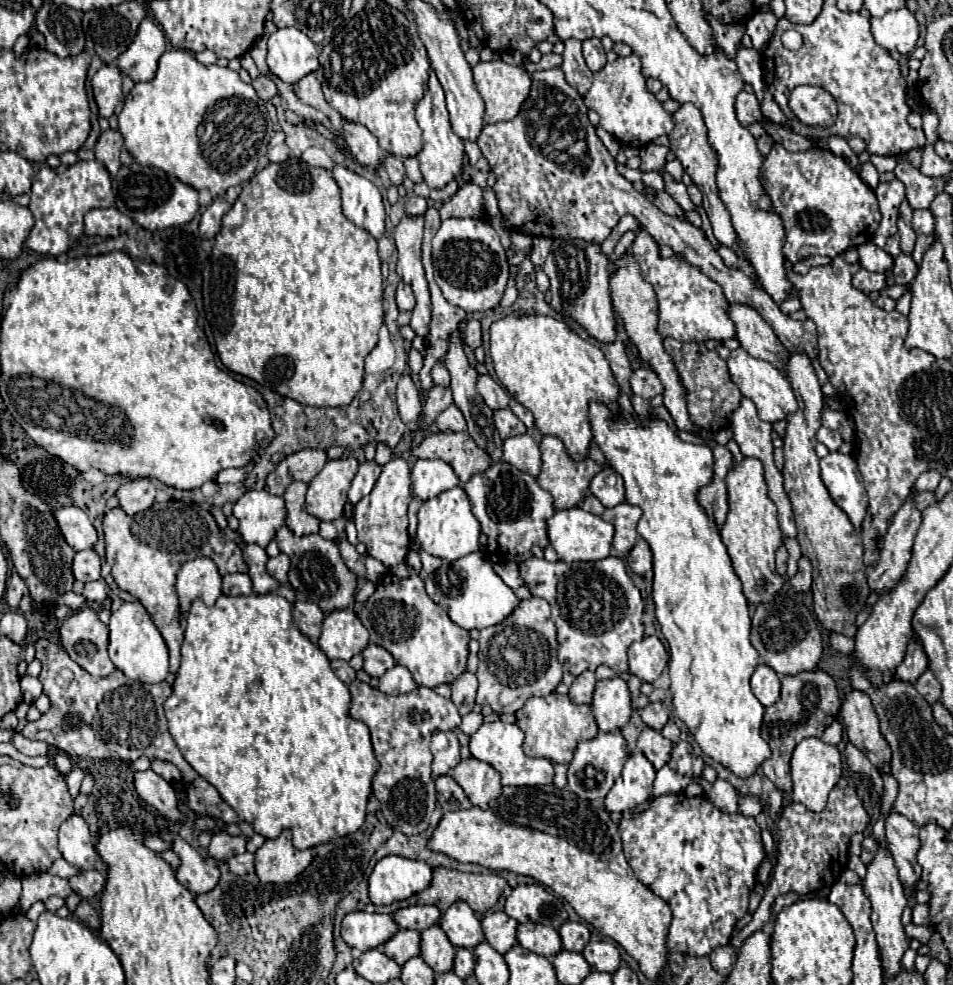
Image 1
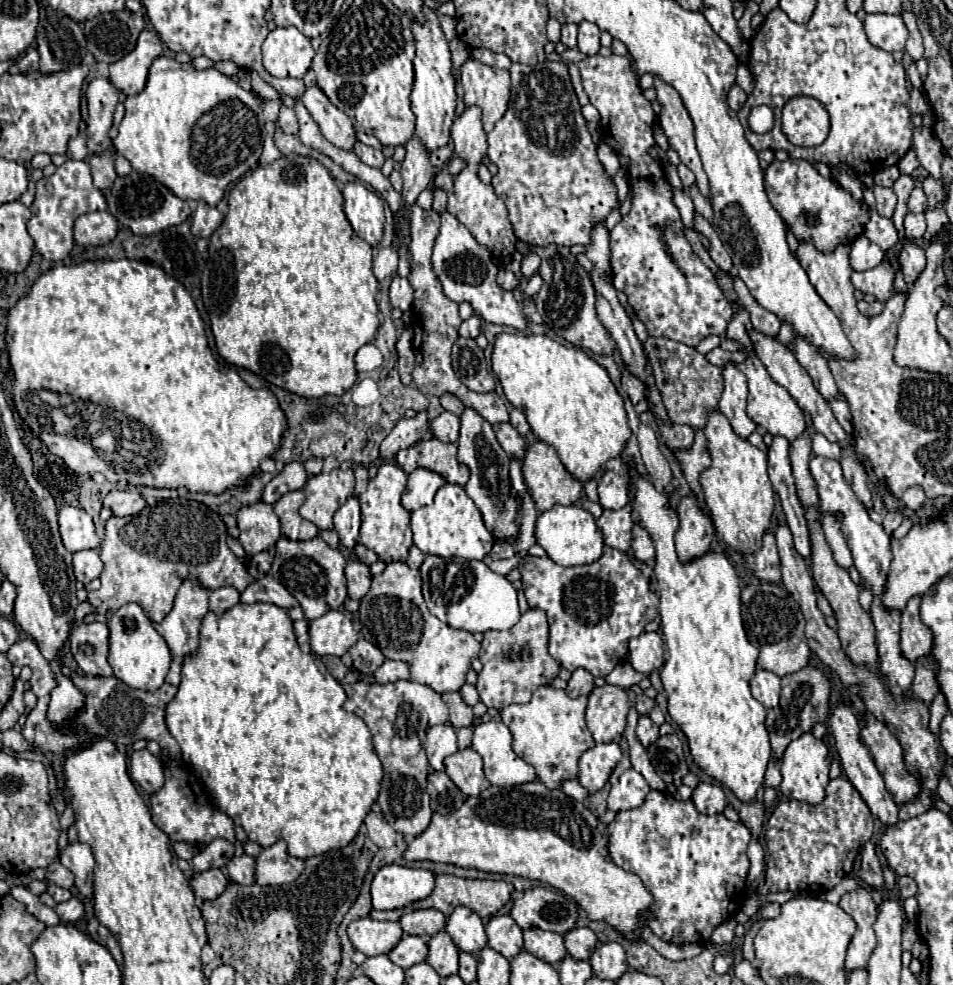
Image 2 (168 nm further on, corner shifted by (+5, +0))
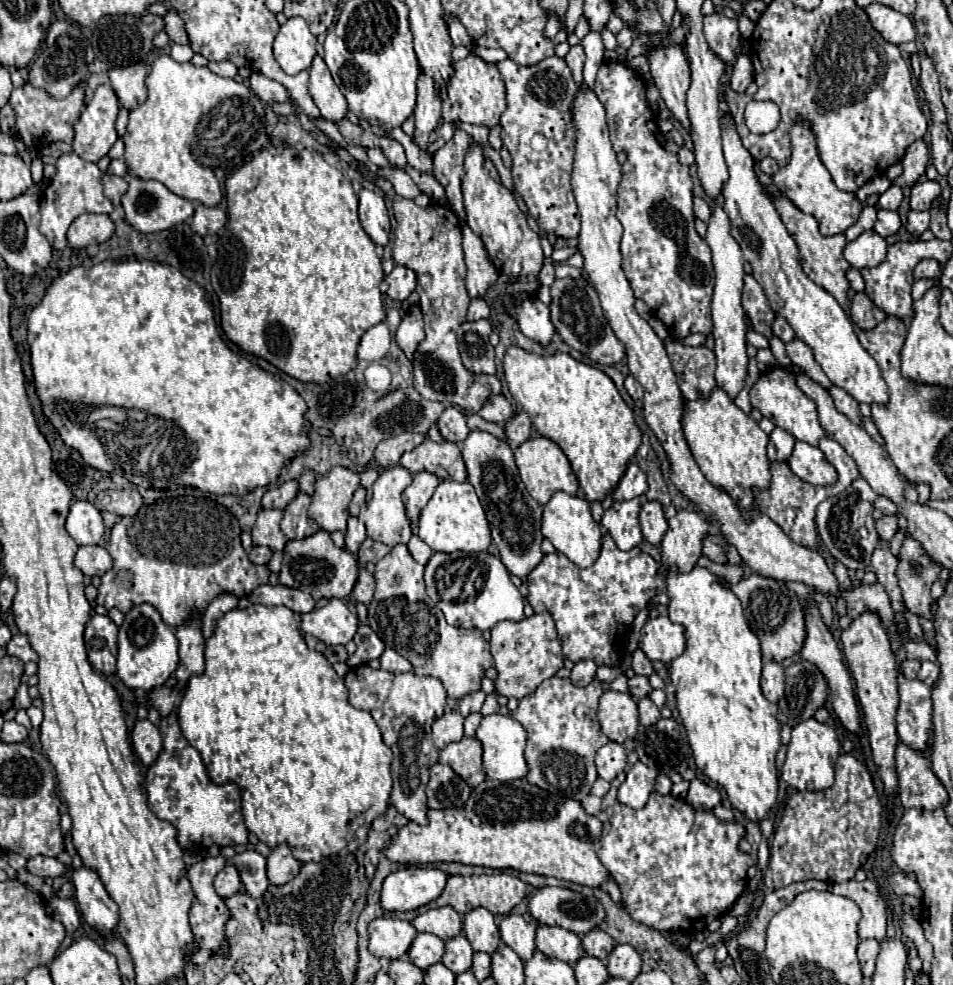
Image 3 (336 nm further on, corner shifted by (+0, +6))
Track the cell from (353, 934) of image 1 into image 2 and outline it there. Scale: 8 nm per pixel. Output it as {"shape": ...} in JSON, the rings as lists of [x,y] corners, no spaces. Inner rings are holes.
{"shape":[[[371,917],[357,919],[347,929],[355,949],[367,957],[389,953],[403,937],[403,929],[393,921],[375,921]]]}

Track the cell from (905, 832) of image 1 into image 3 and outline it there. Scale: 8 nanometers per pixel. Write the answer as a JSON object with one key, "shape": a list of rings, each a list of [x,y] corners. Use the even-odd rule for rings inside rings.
{"shape":[[[818,609],[806,613],[806,629],[808,629],[808,635],[806,635],[806,643],[800,651],[800,655],[814,663],[822,675],[826,677],[828,681],[828,687],[830,687],[830,693],[832,693],[832,707],[834,707],[834,713],[836,717],[840,719],[840,723],[854,735],[860,735],[862,729],[860,729],[860,711],[858,711],[858,705],[856,705],[856,697],[854,697],[854,687],[852,687],[852,679],[844,667],[844,661],[842,661],[842,653],[830,633],[830,629],[824,625],[824,621],[820,619],[820,613]]]}

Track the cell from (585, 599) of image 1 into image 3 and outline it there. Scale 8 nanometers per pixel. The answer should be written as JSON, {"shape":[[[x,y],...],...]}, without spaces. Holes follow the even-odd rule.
{"shape":[[[610,535],[602,537],[602,549],[600,557],[596,563],[588,569],[576,567],[572,561],[568,561],[562,553],[552,553],[544,555],[542,563],[538,563],[532,573],[528,575],[528,601],[536,613],[548,611],[554,617],[556,629],[558,629],[558,639],[562,643],[562,653],[578,663],[582,659],[592,659],[598,667],[608,665],[608,667],[618,667],[622,651],[624,651],[624,635],[626,629],[632,625],[634,617],[650,605],[650,601],[665,590],[665,582],[657,581],[658,563],[648,555],[642,553],[638,547],[630,551],[620,551]]]}

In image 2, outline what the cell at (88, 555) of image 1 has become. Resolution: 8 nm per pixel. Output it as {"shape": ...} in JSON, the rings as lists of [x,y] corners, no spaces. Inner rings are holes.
{"shape":[[[93,549],[77,551],[77,553],[73,553],[73,569],[75,569],[77,581],[89,583],[101,575],[103,561],[97,555],[97,551],[93,551]]]}

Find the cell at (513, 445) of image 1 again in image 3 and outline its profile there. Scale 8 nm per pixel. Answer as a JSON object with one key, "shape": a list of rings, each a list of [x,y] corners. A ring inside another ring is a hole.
{"shape":[[[492,395],[492,397],[486,401],[486,405],[478,411],[478,415],[484,417],[486,421],[494,421],[494,423],[498,423],[498,425],[508,423],[508,421],[514,417],[512,405],[506,401],[504,395]]]}

